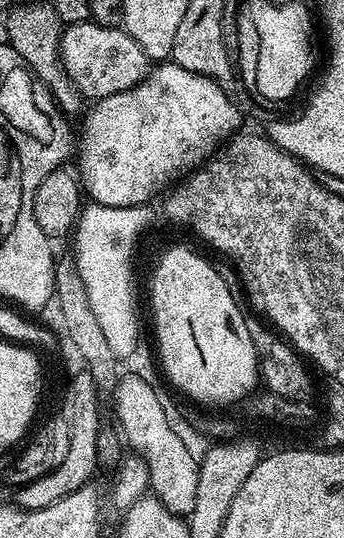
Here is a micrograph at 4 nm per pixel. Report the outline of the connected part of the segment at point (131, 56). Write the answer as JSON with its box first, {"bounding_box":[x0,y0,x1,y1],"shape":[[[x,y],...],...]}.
{"bounding_box":[61,19,151,99],"shape":[[[92,19],[62,28],[61,62],[71,83],[85,99],[100,99],[119,91],[127,91],[138,85],[151,68],[149,56],[124,29],[98,25]]]}

